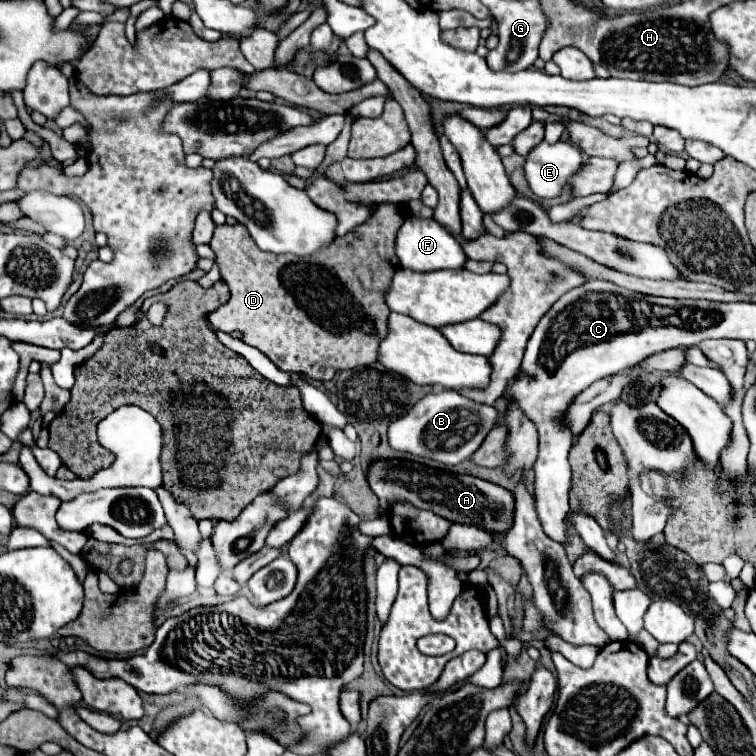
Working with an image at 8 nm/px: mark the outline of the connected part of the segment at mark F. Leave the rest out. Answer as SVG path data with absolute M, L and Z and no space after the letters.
M407 217L397 233L397 257L403 267L413 271L439 271L439 269L463 269L469 261L457 239L435 219Z

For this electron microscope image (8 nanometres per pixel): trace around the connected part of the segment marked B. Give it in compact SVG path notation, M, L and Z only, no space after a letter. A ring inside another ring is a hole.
M441 389L421 397L405 417L395 419L389 425L389 443L393 449L405 453L435 459L443 465L457 465L479 449L487 433L495 427L497 419L499 411L495 407L475 403L459 391Z

